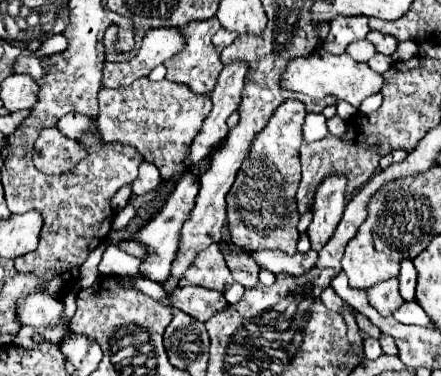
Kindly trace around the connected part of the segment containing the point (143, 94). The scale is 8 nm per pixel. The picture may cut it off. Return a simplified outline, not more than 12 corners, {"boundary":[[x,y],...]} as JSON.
{"boundary":[[139,78],[99,90],[103,144],[135,146],[167,180],[209,96]]}

